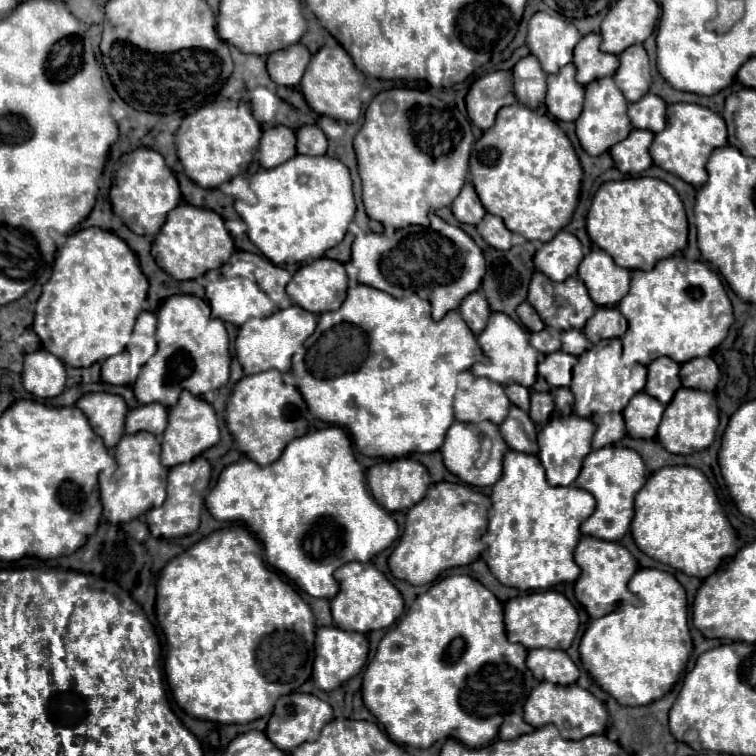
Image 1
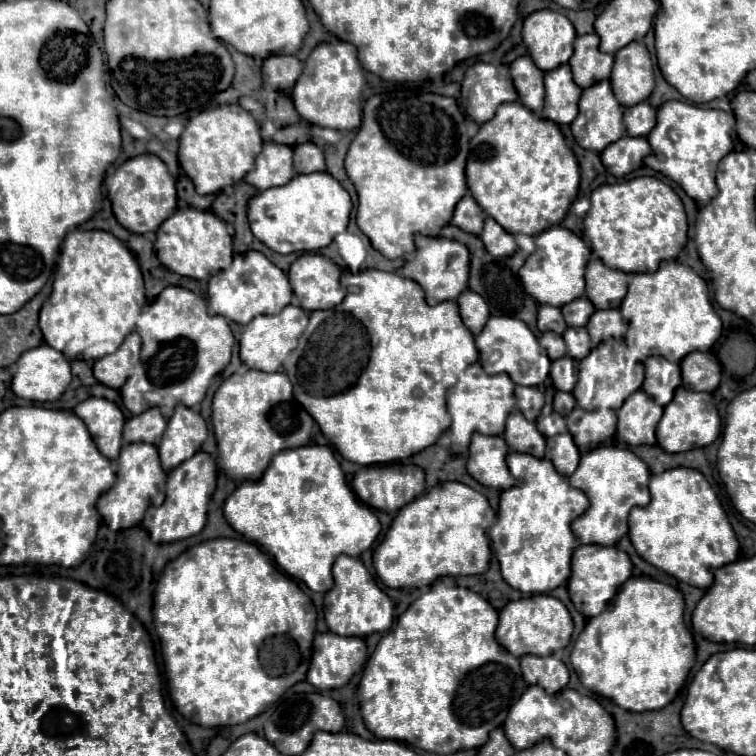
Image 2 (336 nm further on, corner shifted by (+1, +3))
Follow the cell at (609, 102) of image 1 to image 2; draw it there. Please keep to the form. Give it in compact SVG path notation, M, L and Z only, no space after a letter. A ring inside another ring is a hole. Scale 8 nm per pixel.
M599 81L599 83L583 89L583 95L579 101L579 115L571 123L571 133L583 149L591 149L597 153L603 151L603 147L607 147L609 143L615 143L615 139L621 139L625 135L623 109L615 99L609 81Z

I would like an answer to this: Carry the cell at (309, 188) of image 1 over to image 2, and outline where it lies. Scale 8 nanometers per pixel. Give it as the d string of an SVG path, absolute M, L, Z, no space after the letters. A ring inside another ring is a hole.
M319 171L311 175L297 175L283 187L257 193L257 197L249 201L249 221L253 235L281 255L317 251L327 247L335 235L347 229L351 207L351 197L337 179Z

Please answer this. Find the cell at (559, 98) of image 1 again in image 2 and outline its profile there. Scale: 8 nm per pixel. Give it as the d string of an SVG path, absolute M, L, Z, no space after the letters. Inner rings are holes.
M569 65L557 67L555 71L545 73L545 109L543 119L549 119L557 125L571 123L577 115L581 87L573 81Z

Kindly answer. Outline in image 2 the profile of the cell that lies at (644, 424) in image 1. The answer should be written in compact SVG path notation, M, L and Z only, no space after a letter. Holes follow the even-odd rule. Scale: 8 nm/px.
M635 391L617 411L617 439L635 445L655 445L655 427L663 415L659 407L645 391Z

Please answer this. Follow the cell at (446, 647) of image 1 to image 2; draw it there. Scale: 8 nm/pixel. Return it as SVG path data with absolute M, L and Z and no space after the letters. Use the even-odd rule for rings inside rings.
M435 581L425 595L409 605L399 617L397 627L377 643L375 653L367 661L357 689L367 729L377 739L403 741L411 747L439 755L483 747L489 733L503 725L509 707L527 689L527 683L521 677L519 659L511 653L501 655L503 649L495 643L497 617L497 611L481 595Z

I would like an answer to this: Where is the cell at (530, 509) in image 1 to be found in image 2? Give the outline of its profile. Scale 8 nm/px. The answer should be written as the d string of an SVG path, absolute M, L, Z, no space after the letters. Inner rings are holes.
M509 453L509 471L523 479L523 485L505 489L499 501L497 523L489 529L491 547L501 563L503 579L521 593L549 593L567 583L571 573L571 555L577 545L571 533L571 521L587 509L583 491L569 485L549 459Z

